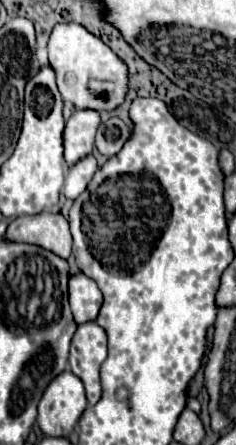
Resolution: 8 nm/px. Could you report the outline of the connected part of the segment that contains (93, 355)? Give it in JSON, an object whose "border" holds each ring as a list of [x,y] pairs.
{"border":[[[85,322],[77,326],[71,340],[69,366],[75,376],[85,384],[87,404],[93,406],[101,398],[99,366],[107,358],[107,334],[97,322]]]}

